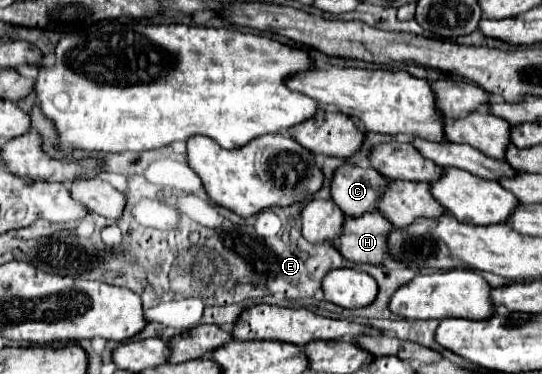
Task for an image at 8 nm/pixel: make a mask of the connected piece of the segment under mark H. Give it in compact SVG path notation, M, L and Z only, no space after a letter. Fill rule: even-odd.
M378 211L366 213L358 219L346 217L344 235L336 239L334 245L350 261L382 265L386 259L390 259L388 235L392 229L394 225Z

